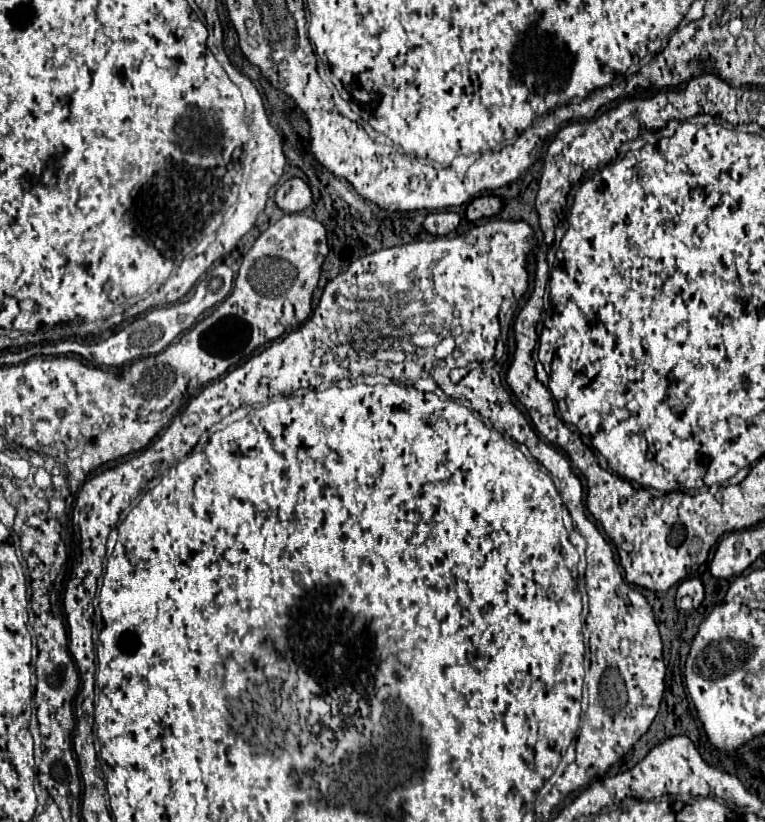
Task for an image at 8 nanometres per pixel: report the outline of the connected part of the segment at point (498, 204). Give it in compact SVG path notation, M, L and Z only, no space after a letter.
M480 196L474 198L468 208L466 208L466 218L468 220L482 220L482 218L492 218L500 212L502 208L502 200L496 196Z

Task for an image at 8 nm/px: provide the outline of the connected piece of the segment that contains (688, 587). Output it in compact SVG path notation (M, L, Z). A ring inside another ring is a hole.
M688 578L688 580L684 580L684 582L678 586L678 590L676 590L676 608L678 608L678 604L680 604L680 600L682 600L684 596L690 596L690 598L694 600L694 608L698 608L700 602L702 602L702 598L704 598L704 586L702 586L702 582L700 582L698 578Z

